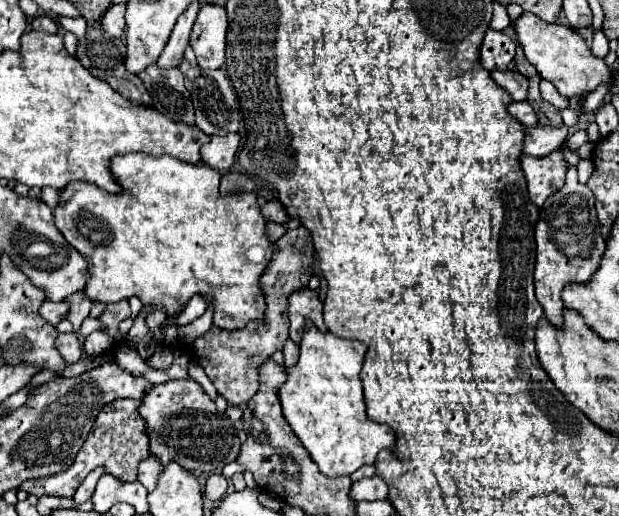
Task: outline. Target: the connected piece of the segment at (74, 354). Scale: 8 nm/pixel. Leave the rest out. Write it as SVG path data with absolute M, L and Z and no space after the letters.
M58 334L56 336L56 348L62 354L62 358L66 358L66 362L74 364L80 358L80 346L78 346L78 338L76 334Z

